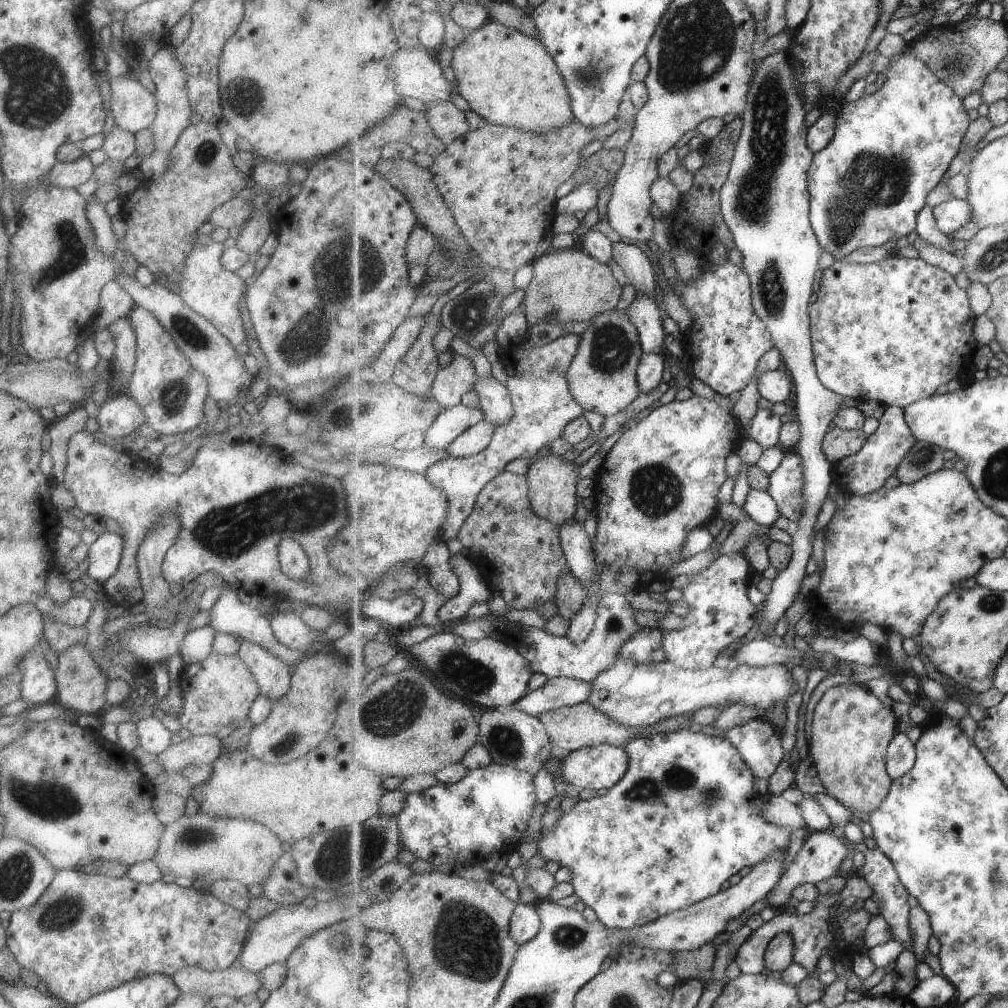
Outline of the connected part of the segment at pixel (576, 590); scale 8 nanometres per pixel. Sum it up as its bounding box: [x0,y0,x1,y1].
[556,572,588,623]

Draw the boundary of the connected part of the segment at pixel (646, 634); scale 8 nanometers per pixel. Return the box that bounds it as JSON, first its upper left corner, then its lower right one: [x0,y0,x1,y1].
[621,627,669,662]

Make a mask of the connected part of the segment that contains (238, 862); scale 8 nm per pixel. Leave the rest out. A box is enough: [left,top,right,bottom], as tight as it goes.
[153,812,284,887]

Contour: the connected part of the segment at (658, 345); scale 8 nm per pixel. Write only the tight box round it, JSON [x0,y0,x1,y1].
[628,294,669,353]

